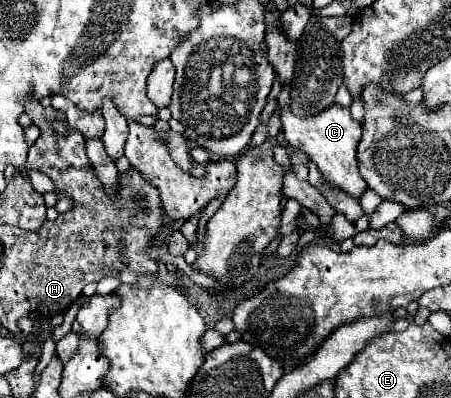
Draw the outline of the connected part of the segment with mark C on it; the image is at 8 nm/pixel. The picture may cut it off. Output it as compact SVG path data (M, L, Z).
M333 103L331 107L319 111L313 117L299 117L291 111L291 107L281 109L281 125L283 125L283 137L287 143L303 153L309 155L309 159L319 167L319 171L329 177L333 185L343 189L345 193L359 197L367 187L363 177L359 177L355 149L357 141L361 139L361 123L355 121L349 113L349 107L341 107L339 103Z

